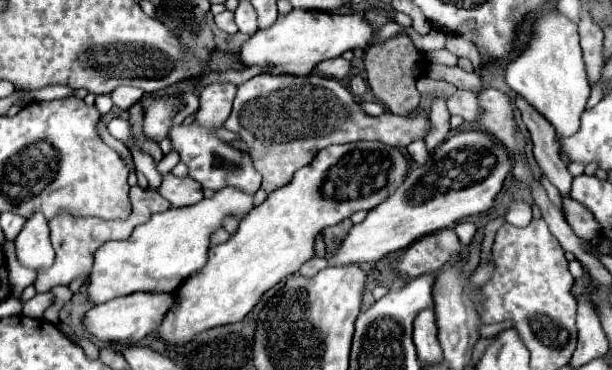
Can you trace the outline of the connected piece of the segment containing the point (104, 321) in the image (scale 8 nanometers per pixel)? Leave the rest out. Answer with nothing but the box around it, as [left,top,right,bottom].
[84,293,174,345]

